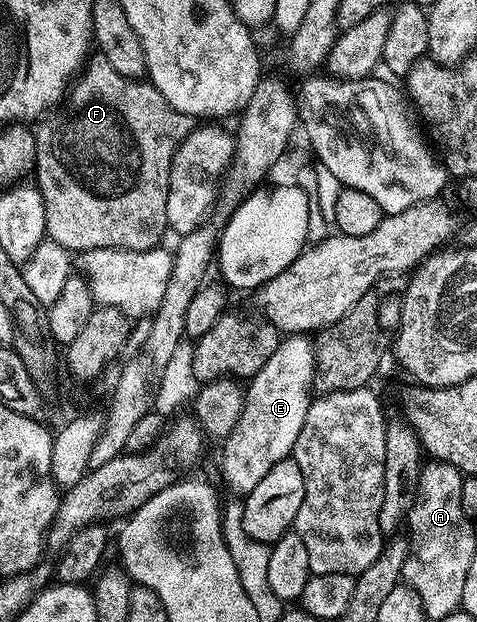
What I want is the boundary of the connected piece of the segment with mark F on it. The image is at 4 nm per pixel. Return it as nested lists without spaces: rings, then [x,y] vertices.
[[[100,55],[91,57],[84,62],[83,72],[72,82],[71,88],[68,90],[60,108],[42,116],[35,125],[33,135],[35,139],[35,159],[37,160],[35,184],[41,193],[43,207],[45,208],[45,232],[48,240],[59,243],[63,248],[70,251],[84,251],[87,249],[156,249],[162,244],[161,236],[167,233],[167,187],[171,179],[171,163],[175,159],[175,153],[185,137],[195,128],[194,118],[188,117],[186,113],[175,111],[175,107],[171,107],[171,103],[167,103],[167,99],[163,99],[161,92],[148,80],[119,75],[119,71],[115,71],[115,67],[111,67],[111,63],[107,63],[105,57]]]

